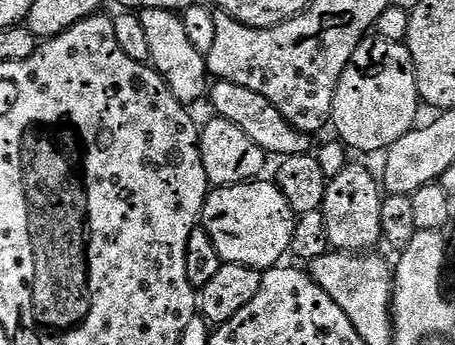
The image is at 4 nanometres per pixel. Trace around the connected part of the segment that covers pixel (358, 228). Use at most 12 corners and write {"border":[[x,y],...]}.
{"border":[[357,162],[325,186],[330,249],[382,243],[383,188]]}

